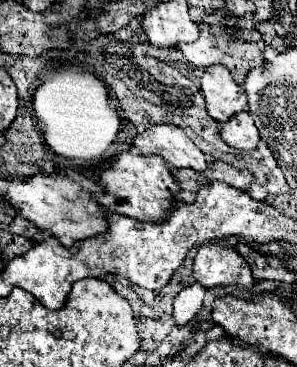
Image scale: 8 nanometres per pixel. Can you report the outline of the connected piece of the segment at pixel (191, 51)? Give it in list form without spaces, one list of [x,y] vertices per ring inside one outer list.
[[[201,22],[199,28],[201,28],[201,34],[199,34],[197,42],[177,46],[179,52],[183,52],[193,66],[207,68],[207,66],[213,66],[213,64],[223,64],[231,70],[235,82],[243,84],[247,72],[251,68],[263,64],[263,46],[261,46],[261,42],[245,42],[245,40],[235,38],[235,36],[227,36],[227,34],[233,34],[233,30],[223,30],[223,24],[205,24],[205,22]]]

